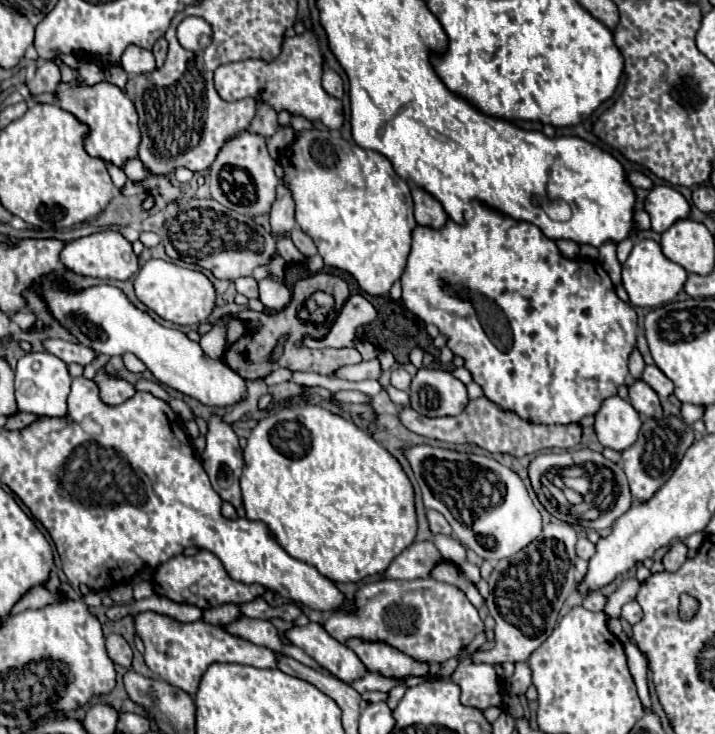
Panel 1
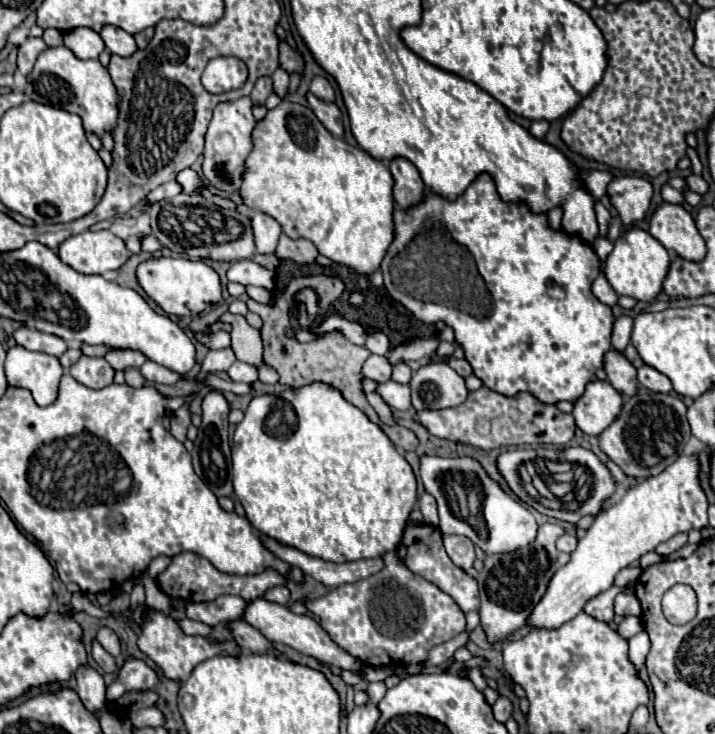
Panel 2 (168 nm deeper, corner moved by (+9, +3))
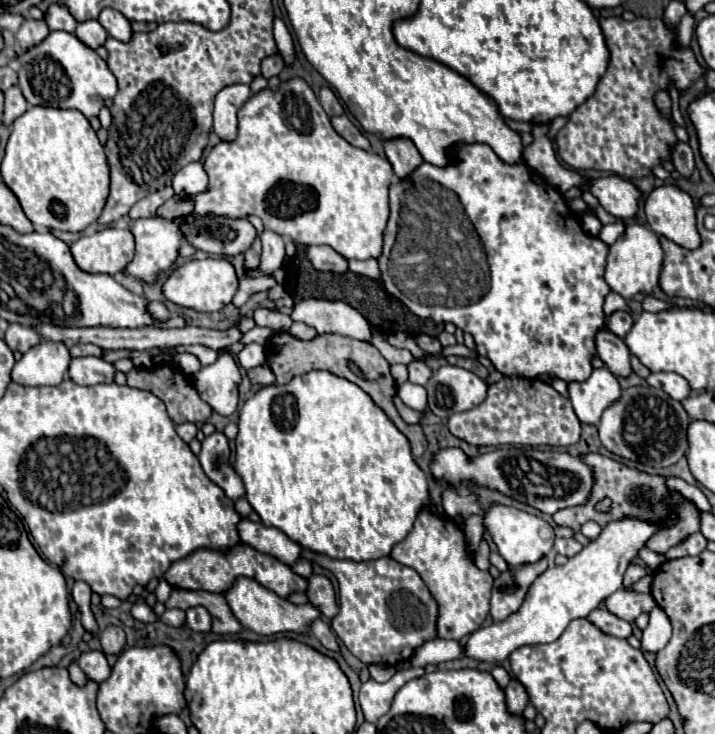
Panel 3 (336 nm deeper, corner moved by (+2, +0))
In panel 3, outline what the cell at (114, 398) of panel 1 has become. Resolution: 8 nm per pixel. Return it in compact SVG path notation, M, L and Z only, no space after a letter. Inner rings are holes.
M93 356L77 358L77 360L71 360L69 376L73 382L85 384L85 386L93 386L93 384L101 384L101 382L113 382L115 366L101 360L101 358L93 358Z

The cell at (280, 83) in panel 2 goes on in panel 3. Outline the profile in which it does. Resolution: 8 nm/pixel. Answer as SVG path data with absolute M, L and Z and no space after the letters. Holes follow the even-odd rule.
M275 18L273 30L275 30L275 42L277 42L277 48L279 48L279 54L283 56L285 64L291 66L293 60L295 60L295 46L293 38L291 38L291 32L289 32L289 28L285 26L285 22L279 20L279 18Z

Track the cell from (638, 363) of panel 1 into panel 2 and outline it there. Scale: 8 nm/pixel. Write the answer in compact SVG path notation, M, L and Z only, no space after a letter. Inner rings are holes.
M628 315L618 317L612 327L612 347L624 351L624 347L630 343L630 335L632 335L632 317Z

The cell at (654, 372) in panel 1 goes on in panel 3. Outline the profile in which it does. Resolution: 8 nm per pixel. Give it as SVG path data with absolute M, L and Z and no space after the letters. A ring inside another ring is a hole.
M651 372L647 378L647 384L653 388L665 390L675 400L685 400L691 392L687 380L683 380L679 374L673 374L673 372Z

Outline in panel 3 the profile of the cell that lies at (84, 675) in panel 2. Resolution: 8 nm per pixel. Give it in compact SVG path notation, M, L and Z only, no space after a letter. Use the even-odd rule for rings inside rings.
M89 650L89 652L81 654L81 658L79 658L79 668L85 672L87 680L97 682L97 684L105 682L105 680L109 678L109 674L111 674L111 668L109 668L103 652L91 652L91 650Z

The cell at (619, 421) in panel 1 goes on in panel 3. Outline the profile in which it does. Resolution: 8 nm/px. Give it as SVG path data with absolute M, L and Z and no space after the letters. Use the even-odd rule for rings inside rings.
M599 368L593 370L589 380L569 384L569 398L573 410L581 424L597 424L601 414L613 406L621 396L621 386L617 378L607 370Z

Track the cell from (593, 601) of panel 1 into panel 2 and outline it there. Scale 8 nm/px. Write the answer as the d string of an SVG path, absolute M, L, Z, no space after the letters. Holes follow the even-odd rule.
M610 587L608 591L604 591L604 593L600 593L598 597L590 599L590 601L586 603L584 611L586 611L590 617L598 619L598 621L606 621L606 623L614 621L614 607L612 607L612 603L614 603L614 597L616 597L620 591L624 591L624 587Z

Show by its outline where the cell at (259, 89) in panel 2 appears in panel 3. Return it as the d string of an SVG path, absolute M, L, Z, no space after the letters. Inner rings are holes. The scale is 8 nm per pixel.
M277 54L277 56L271 56L269 60L263 60L261 62L261 76L263 78L273 78L273 76L279 76L281 70L283 70L283 58Z

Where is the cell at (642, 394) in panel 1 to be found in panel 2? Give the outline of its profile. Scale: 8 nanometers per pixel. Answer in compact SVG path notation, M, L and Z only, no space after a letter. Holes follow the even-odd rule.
M616 349L606 351L604 357L604 371L608 375L608 381L612 383L612 387L620 393L626 395L634 395L638 381L636 381L636 369L632 367L632 363L624 357L624 353L618 353Z

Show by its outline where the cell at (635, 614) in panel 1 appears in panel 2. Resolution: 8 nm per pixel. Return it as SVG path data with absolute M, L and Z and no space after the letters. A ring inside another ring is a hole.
M620 593L614 599L614 611L620 617L628 617L628 615L642 615L642 607L638 605L638 597L630 595L630 593Z

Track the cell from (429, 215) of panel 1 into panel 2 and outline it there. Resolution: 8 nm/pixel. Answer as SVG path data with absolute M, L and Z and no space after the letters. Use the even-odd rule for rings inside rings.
M394 157L390 159L390 173L394 177L394 201L400 207L410 207L422 199L424 183L416 165L404 157Z

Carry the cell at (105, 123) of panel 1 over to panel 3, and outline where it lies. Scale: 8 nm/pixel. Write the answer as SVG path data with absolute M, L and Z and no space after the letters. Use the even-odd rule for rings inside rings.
M51 32L37 48L19 54L19 88L25 100L33 106L51 106L63 110L79 110L85 116L99 116L101 108L111 108L117 94L117 80L107 68L105 60L95 50L87 48L67 32Z

